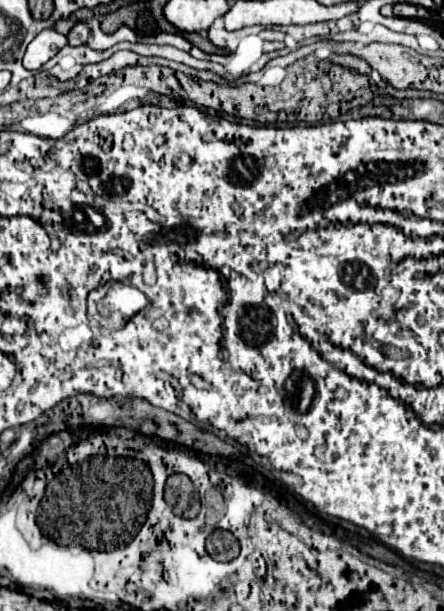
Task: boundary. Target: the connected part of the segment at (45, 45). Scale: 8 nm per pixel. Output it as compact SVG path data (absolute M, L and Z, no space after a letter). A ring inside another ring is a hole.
M44 29L40 31L34 41L28 45L26 55L24 55L24 67L30 71L38 71L48 59L52 59L64 45L68 43L68 39L64 35L60 35L54 29Z

